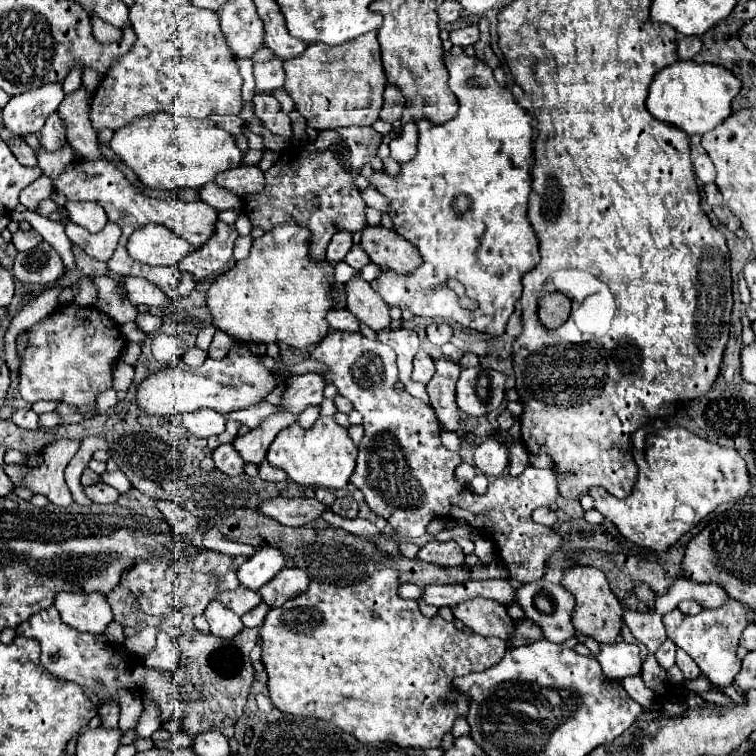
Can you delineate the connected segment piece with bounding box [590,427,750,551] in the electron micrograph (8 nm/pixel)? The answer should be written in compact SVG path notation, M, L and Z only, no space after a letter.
M642 427L636 433L632 433L632 445L632 457L638 463L638 483L634 483L632 495L626 499L616 499L612 495L606 495L606 491L600 487L592 487L590 495L594 497L594 507L606 519L610 519L628 541L640 547L652 551L666 551L718 505L742 499L750 491L750 473L746 469L746 461L738 455L738 451L704 441L684 427Z

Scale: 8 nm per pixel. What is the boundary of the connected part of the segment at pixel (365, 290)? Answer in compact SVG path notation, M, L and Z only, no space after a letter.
M360 275L352 277L346 285L348 295L348 311L352 311L360 321L364 321L376 333L390 325L390 313L384 299L364 281Z

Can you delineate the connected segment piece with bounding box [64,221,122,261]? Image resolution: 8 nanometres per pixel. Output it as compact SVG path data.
M66 221L64 227L66 227L68 239L72 243L76 243L80 249L84 249L84 253L88 257L98 259L98 261L108 261L112 257L116 245L118 245L120 233L122 233L120 227L114 223L108 223L100 233L90 233L72 221Z

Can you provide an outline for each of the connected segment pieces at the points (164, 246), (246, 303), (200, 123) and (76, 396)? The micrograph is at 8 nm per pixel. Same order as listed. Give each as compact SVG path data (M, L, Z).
M164 225L136 229L126 247L130 257L144 265L178 265L190 253L190 243Z
M296 223L278 225L272 231L264 233L260 239L252 243L250 255L216 277L206 291L206 307L212 315L212 323L234 337L240 343L288 343L290 347L304 349L308 345L316 345L328 333L326 311L332 309L328 299L328 291L334 285L334 265L328 261L314 263L308 259L308 241L310 231Z
M150 113L146 117L136 119L132 125L120 127L118 131L114 131L110 149L138 175L138 179L146 187L156 187L156 189L186 189L186 187L200 189L204 183L214 181L214 175L218 171L234 169L242 161L242 155L234 143L234 137L226 133L224 129L216 127L212 121L176 117L176 115L166 115L166 113Z
M66 305L54 315L36 323L20 367L20 395L28 403L64 401L78 405L82 413L96 409L96 395L112 387L110 365L124 347L120 329L102 313L90 307Z

